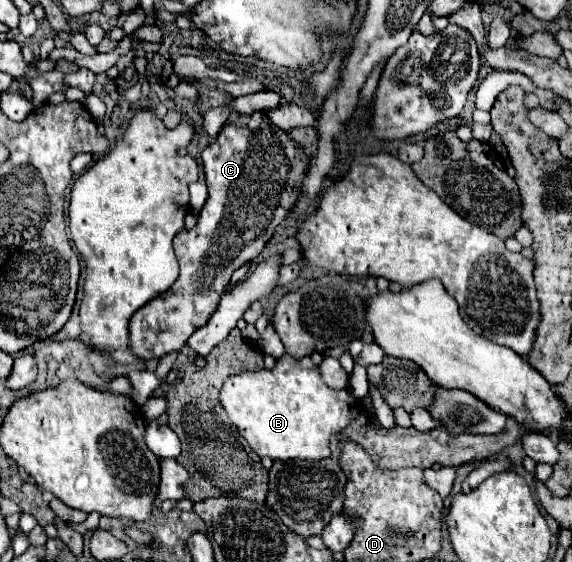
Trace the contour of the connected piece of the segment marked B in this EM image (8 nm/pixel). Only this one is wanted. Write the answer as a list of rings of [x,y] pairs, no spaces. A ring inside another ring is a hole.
[[[286,354],[272,370],[230,376],[220,390],[220,402],[250,448],[260,458],[270,456],[272,460],[330,456],[330,436],[344,430],[358,412],[358,402],[346,390],[332,390],[322,382],[320,370],[310,358],[294,360]]]

